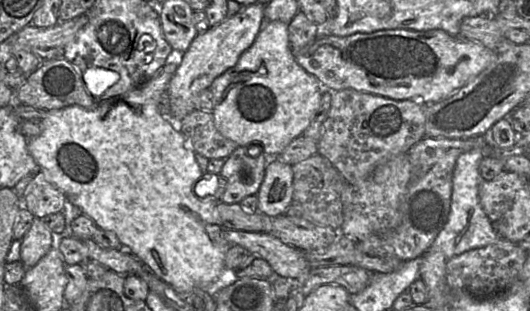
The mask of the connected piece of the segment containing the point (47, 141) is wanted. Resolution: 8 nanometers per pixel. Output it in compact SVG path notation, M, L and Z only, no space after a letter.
M173 57L154 77L142 85L103 103L98 102L94 108L88 109L79 105L72 105L61 109L48 110L46 116L41 120L41 133L32 139L28 139L28 150L35 162L40 166L40 170L44 172L48 181L62 191L68 200L79 207L82 214L90 217L98 228L114 232L123 248L143 261L158 278L177 292L190 292L194 289L207 291L207 287L217 279L223 277L227 271L224 260L231 244L224 236L225 229L216 212L216 206L220 202L220 199L215 195L199 198L194 192L195 184L203 176L203 172L195 157L195 151L176 124L169 118L162 116L158 110L157 101L162 94L166 93L168 84L176 68L177 59Z

